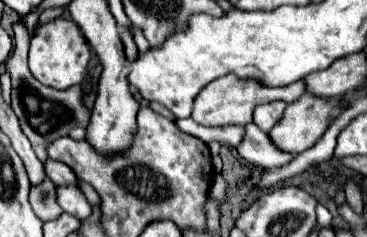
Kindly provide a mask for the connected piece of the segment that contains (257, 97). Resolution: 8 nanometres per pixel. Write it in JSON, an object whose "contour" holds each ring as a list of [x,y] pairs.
{"contour":[[[223,76],[207,84],[195,104],[191,118],[203,126],[227,126],[227,124],[249,124],[253,108],[259,104],[267,104],[273,100],[283,100],[291,104],[293,100],[299,100],[301,94],[305,94],[305,82],[297,80],[297,84],[289,84],[285,88],[265,88],[265,84],[257,84],[257,80],[237,80],[237,76]]]}

